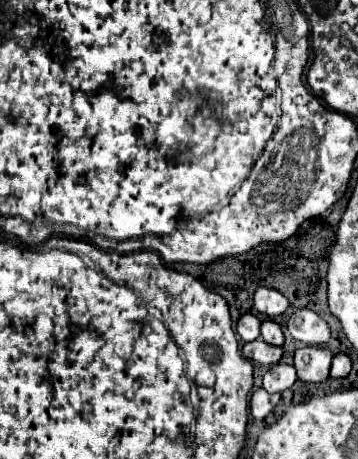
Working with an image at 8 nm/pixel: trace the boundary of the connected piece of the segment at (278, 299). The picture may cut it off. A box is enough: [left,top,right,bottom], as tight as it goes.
[254,286,290,318]

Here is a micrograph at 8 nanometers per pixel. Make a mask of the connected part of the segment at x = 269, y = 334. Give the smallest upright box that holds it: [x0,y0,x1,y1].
[260,320,284,346]

